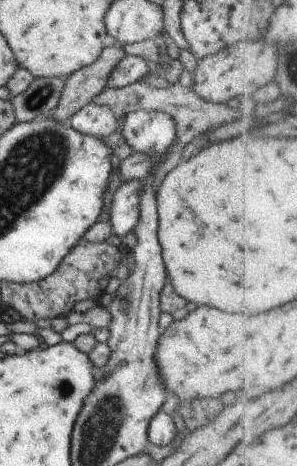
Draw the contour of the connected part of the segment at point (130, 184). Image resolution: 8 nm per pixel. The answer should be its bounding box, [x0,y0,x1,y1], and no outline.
[106,179,142,238]

